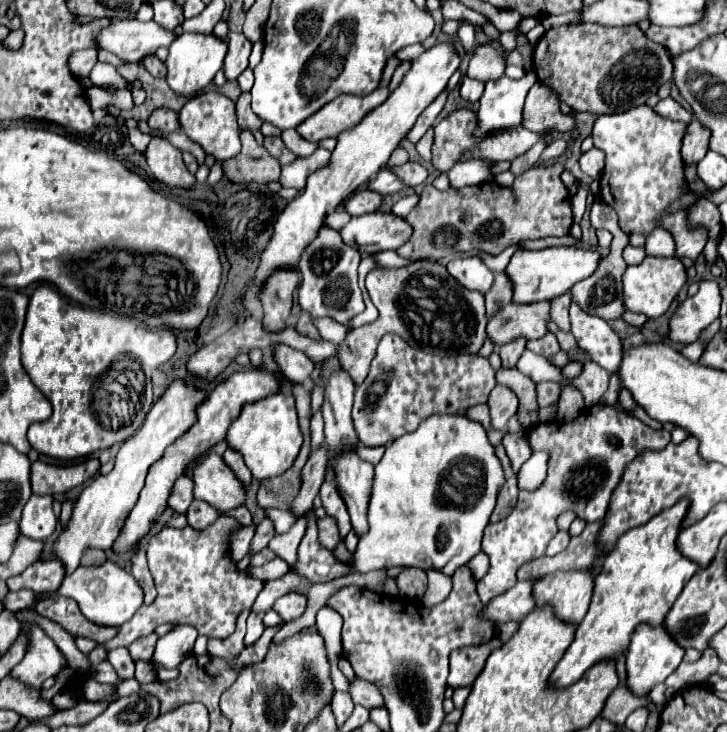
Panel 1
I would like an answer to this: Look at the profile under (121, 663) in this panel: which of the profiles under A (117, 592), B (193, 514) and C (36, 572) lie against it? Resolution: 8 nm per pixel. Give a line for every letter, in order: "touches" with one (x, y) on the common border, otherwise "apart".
A: apart
B: apart
C: apart

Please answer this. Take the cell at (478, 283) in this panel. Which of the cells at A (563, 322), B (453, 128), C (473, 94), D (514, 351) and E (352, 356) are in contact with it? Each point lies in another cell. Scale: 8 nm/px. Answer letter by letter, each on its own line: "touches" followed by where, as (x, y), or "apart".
A: apart
B: apart
C: apart
D: apart
E: touches (462, 284)

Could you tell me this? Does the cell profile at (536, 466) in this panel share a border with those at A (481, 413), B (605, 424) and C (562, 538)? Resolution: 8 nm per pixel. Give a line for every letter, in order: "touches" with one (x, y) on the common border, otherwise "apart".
A: apart
B: touches (545, 473)
C: apart

